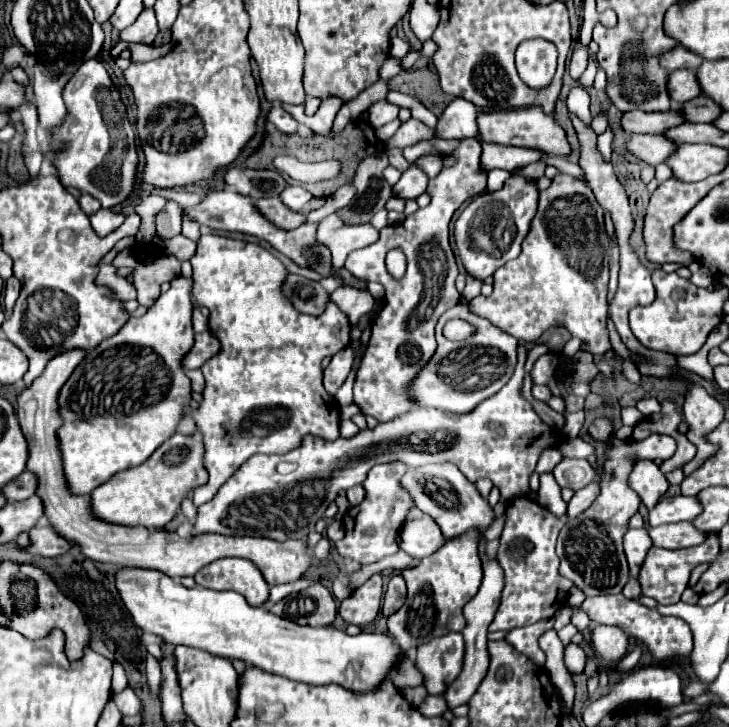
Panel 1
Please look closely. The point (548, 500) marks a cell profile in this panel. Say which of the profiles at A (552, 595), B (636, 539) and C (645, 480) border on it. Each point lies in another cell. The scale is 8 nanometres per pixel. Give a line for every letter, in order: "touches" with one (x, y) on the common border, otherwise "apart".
A: touches (549, 510)
B: apart
C: apart

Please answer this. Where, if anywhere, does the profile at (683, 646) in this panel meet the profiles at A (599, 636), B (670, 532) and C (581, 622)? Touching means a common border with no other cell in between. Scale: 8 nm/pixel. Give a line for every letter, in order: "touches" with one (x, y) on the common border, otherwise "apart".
A: touches (618, 627)
B: apart
C: touches (585, 612)

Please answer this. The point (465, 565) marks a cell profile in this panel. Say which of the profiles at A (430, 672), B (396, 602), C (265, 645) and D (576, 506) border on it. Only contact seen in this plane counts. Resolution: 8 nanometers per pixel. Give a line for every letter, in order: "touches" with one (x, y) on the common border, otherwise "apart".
A: touches (435, 637)
B: touches (405, 597)
C: touches (395, 642)
D: apart

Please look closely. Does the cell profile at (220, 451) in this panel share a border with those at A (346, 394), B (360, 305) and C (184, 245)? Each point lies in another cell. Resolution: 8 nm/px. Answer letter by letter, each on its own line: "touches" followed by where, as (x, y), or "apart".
A: touches (335, 401)
B: touches (342, 311)
C: touches (195, 251)

